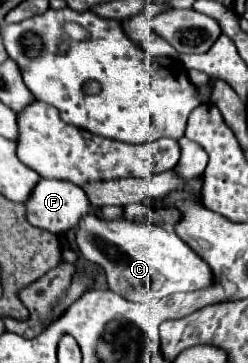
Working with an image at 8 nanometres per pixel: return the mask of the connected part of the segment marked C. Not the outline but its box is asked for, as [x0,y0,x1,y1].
[77,212,213,302]

